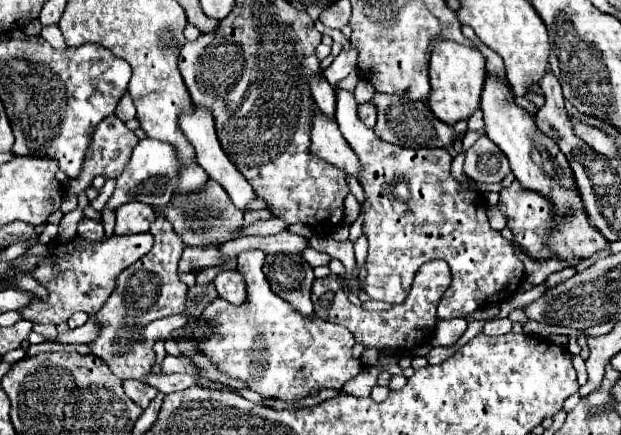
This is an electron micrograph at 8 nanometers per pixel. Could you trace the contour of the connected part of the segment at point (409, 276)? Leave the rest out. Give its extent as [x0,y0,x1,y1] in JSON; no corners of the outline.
[335,86,523,320]

